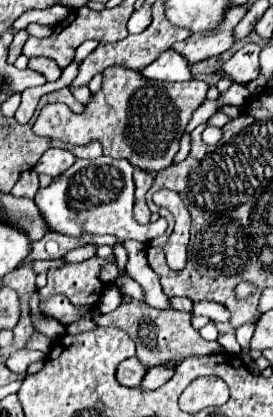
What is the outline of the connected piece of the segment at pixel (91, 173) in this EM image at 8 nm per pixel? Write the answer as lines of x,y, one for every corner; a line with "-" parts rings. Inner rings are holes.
101,156
95,160
77,160
47,188
39,188
35,200
39,210
43,210
47,226
53,232
67,236
108,234
117,236
120,243
133,239
148,244
159,232
166,232
168,223
165,218
160,217
148,225
137,224
133,218
133,192
133,166
127,160
113,160
109,156

